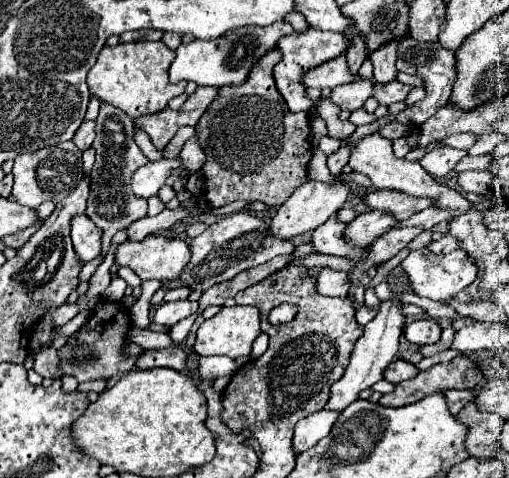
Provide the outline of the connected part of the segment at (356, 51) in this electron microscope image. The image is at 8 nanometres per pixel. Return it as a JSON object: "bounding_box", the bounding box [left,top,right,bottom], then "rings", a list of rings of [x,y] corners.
{"bounding_box":[348,34,368,72],"rings":[[[354,34],[354,38],[352,38],[352,48],[348,50],[348,64],[350,64],[352,72],[358,72],[358,68],[362,66],[362,62],[364,62],[366,56],[368,56],[368,54],[366,54],[366,40],[364,40],[362,36]]]}

